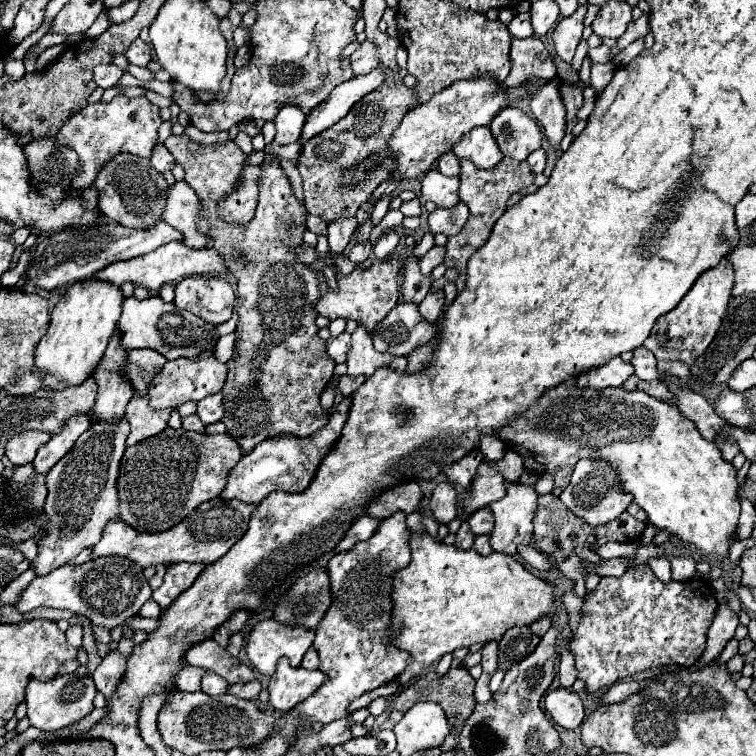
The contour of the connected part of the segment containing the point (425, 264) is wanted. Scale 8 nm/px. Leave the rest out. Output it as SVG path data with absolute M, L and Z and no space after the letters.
M435 245L433 249L429 249L429 251L419 259L419 271L421 271L423 275L431 275L431 271L433 271L439 263L443 263L443 257L445 257L445 247Z

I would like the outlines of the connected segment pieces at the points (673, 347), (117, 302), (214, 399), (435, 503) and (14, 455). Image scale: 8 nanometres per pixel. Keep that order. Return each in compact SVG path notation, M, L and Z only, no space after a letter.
M725 259L721 261L721 265L701 273L701 277L693 283L693 289L689 289L689 293L679 301L679 305L669 313L665 313L665 317L659 317L655 321L651 335L643 341L643 347L647 347L657 357L657 361L663 359L681 361L691 367L695 359L701 357L701 353L705 353L717 329L721 327L721 317L725 313L725 305L729 303L731 287L733 287L733 273Z
M87 279L71 285L63 299L55 305L51 313L51 323L47 333L41 337L35 349L35 367L43 375L51 375L57 381L43 381L43 389L67 389L73 385L81 385L87 377L93 375L95 367L99 365L109 337L115 333L121 303L123 303L121 289L97 279Z
M221 393L209 395L197 403L197 415L201 417L201 421L205 425L221 421L223 413L225 413L225 409L223 409L223 395Z
M439 483L429 501L431 513L437 523L449 525L457 517L457 493L449 483Z
M23 431L7 441L5 455L13 465L25 465L35 459L35 453L41 445L51 439L49 433L43 431Z

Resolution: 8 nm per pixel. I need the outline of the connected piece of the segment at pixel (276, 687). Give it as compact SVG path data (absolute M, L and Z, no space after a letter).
M287 657L277 663L275 675L269 679L269 703L275 711L287 713L313 695L325 681L325 673L319 669L309 671L303 667L291 667Z

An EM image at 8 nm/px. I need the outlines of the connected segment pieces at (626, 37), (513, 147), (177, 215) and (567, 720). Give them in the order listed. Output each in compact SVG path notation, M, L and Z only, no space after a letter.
M643 14L639 19L631 21L626 32L617 40L617 46L611 49L612 58L639 37L644 37L650 31L649 15Z
M505 107L501 109L489 125L501 153L505 157L523 161L541 147L541 129L539 125L527 117L521 109Z
M175 181L167 191L167 207L163 213L163 221L183 233L183 243L191 249L203 249L209 243L207 235L201 235L195 227L199 213L199 197L189 189L185 181Z
M569 689L551 691L545 697L545 709L551 719L565 729L577 729L585 719L585 707L581 697Z

